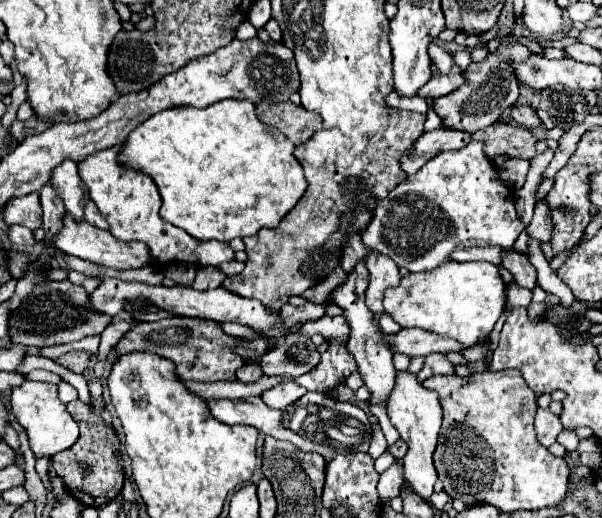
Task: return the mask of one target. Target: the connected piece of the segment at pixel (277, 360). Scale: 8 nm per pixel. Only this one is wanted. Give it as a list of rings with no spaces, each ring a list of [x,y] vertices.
[[[287,334],[285,344],[281,348],[269,350],[261,358],[263,374],[267,376],[301,376],[313,370],[321,360],[321,352],[317,346],[299,334]]]

